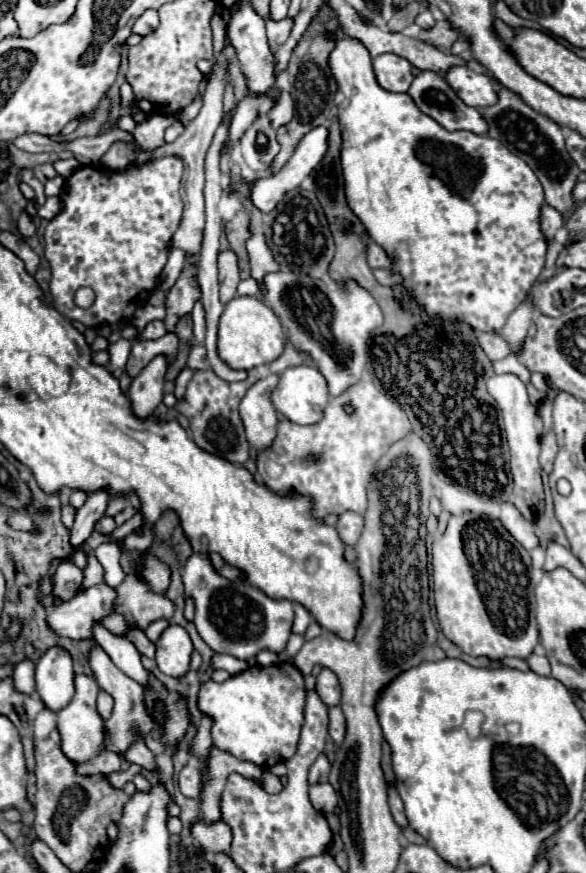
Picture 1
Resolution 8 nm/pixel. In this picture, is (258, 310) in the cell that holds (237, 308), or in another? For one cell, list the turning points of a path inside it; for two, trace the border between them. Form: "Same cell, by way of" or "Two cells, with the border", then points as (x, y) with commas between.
Same cell, by way of (248, 306)

